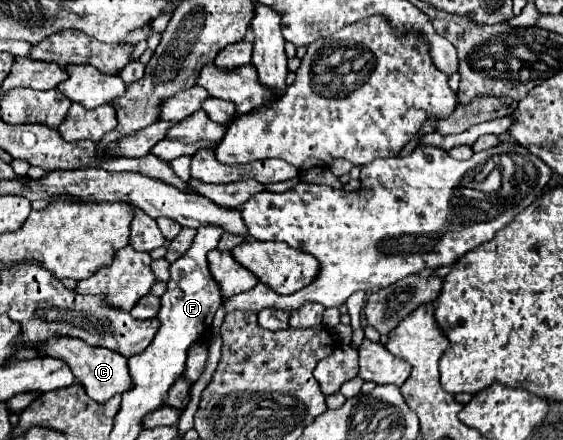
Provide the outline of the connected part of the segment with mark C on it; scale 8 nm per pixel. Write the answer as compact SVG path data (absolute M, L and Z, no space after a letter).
M73 338L49 340L49 344L45 344L45 352L53 358L67 362L71 372L75 374L77 384L81 384L85 388L85 392L99 404L105 404L115 394L127 392L127 388L133 388L133 380L131 380L129 368L127 368L127 358L123 358L117 352L111 352L105 348L93 348L93 346L87 346L85 342L73 340Z

